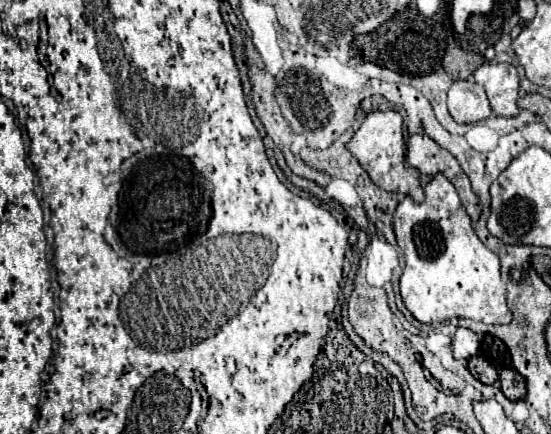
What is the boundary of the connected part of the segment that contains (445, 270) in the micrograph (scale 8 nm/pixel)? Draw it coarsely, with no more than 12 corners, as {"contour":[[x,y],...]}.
{"contour":[[436,173],[394,233],[420,323],[510,323],[500,259]]}

